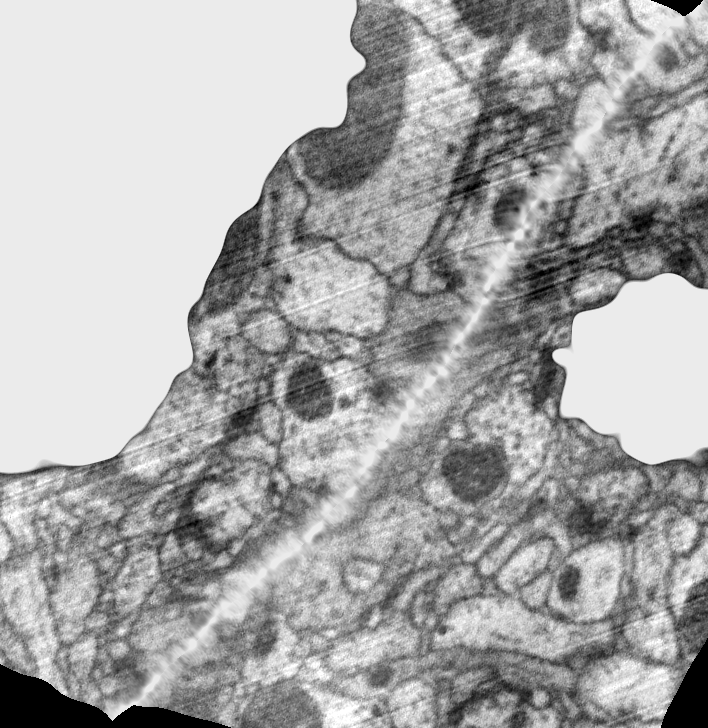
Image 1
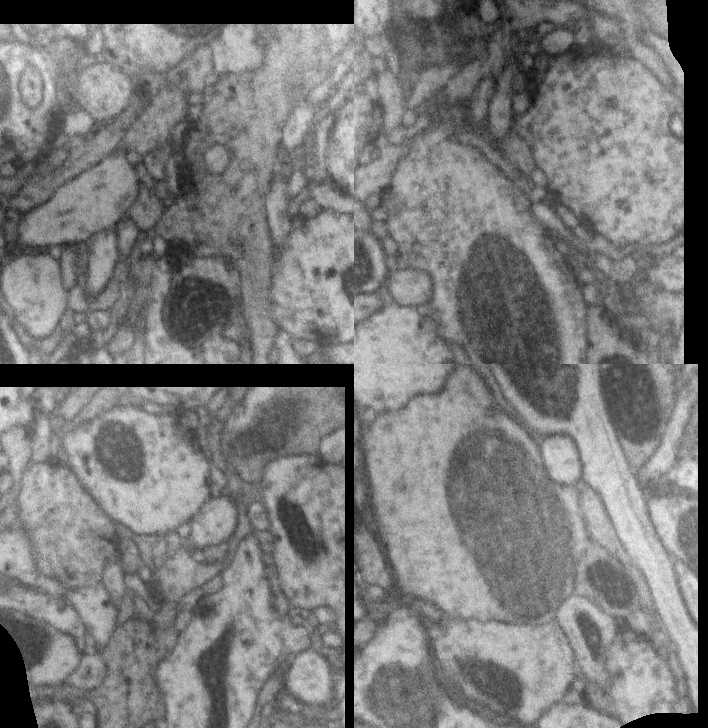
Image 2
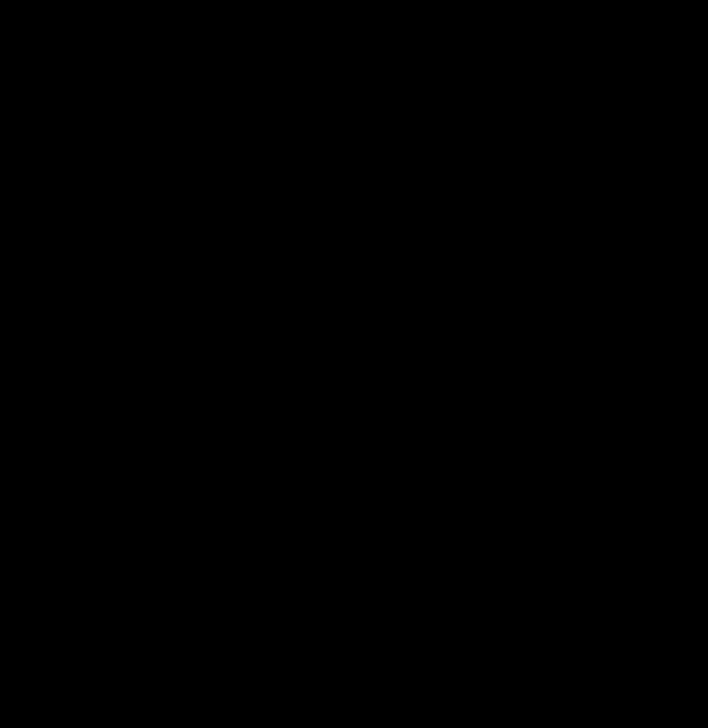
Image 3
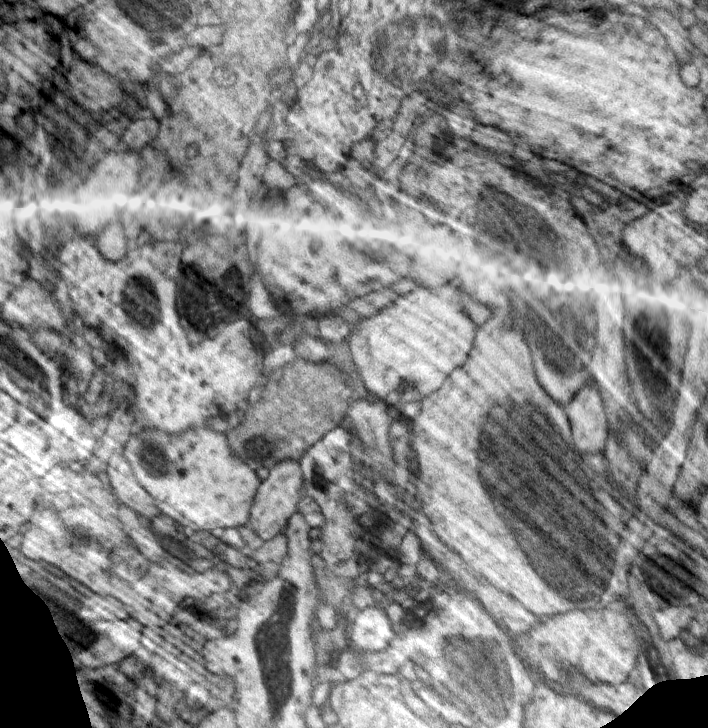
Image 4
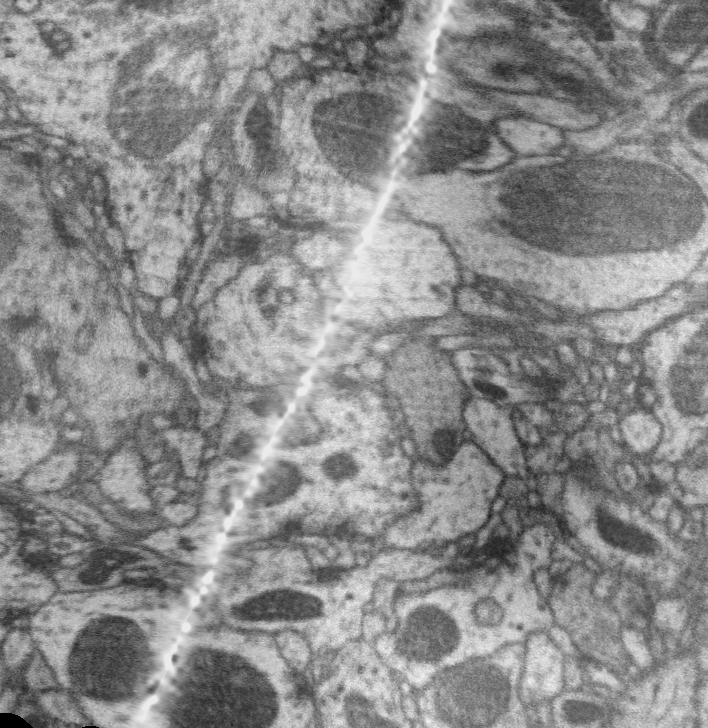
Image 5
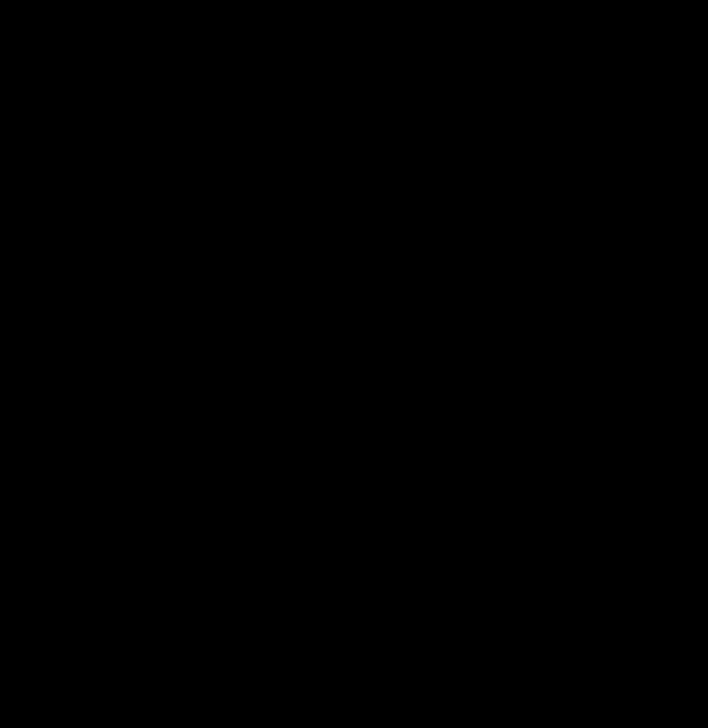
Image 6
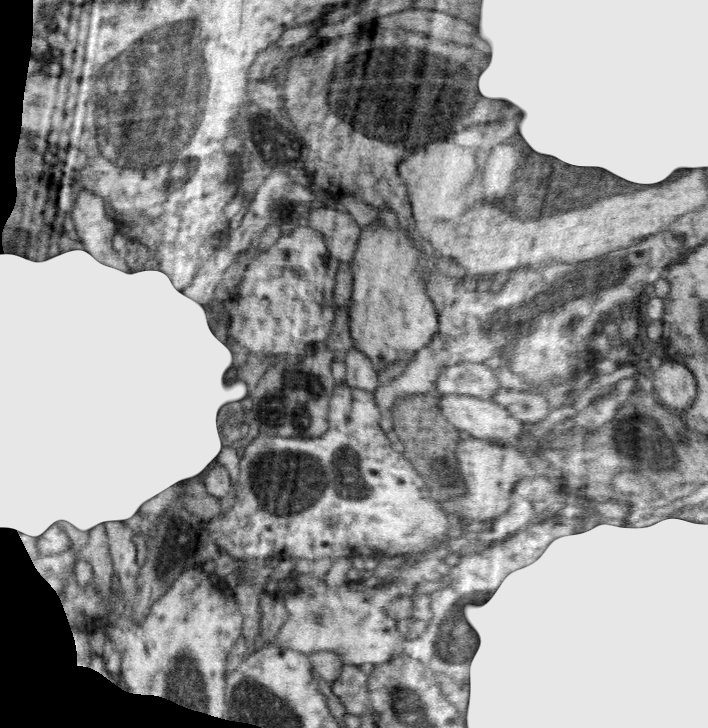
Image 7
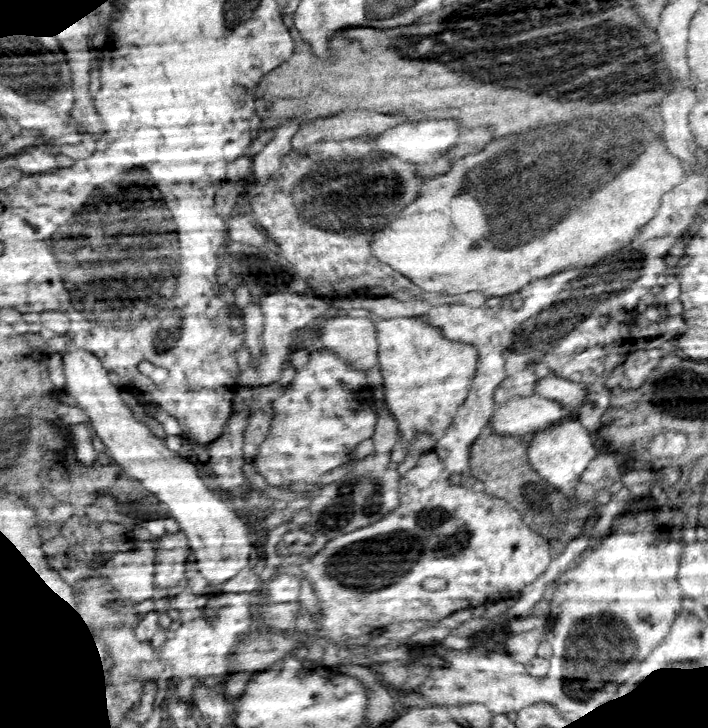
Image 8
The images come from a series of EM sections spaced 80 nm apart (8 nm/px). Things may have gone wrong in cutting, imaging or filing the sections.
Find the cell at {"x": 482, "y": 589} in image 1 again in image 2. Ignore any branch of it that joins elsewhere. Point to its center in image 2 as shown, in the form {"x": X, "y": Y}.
{"x": 147, "y": 211}

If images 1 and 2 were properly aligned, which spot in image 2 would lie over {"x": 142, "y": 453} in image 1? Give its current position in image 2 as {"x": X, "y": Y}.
{"x": 444, "y": 113}

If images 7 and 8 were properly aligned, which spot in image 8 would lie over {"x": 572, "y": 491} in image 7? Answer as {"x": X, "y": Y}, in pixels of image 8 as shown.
{"x": 631, "y": 461}

